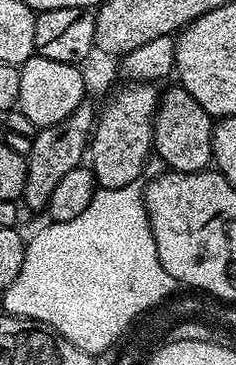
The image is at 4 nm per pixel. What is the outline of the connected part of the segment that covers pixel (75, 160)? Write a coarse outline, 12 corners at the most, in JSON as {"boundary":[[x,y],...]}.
{"boundary":[[80,105],[31,141],[24,208],[44,212],[86,156],[95,113]]}

